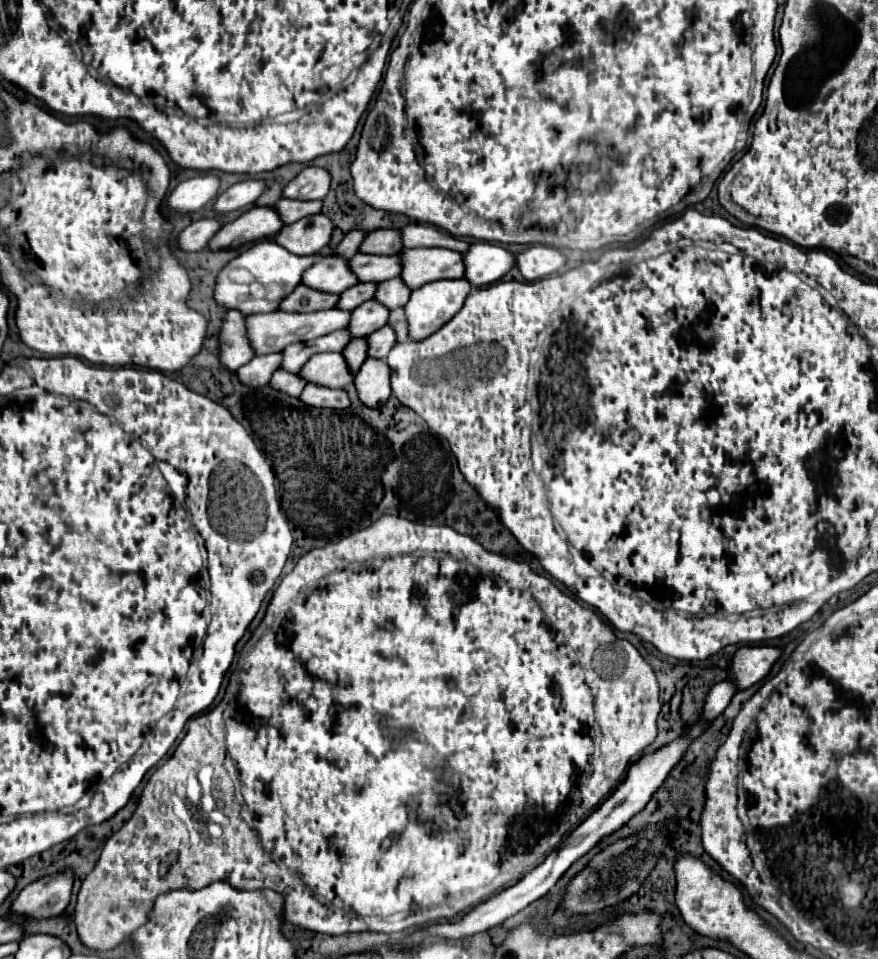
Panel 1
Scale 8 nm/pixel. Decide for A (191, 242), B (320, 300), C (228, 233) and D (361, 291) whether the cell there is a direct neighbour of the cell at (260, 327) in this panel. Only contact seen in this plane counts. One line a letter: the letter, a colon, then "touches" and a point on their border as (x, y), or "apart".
A: apart
B: touches (306, 312)
C: apart
D: touches (343, 309)

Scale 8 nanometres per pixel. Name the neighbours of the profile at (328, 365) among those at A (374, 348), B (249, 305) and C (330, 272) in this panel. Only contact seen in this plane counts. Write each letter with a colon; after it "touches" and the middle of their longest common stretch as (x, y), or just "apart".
A: apart
B: apart
C: apart

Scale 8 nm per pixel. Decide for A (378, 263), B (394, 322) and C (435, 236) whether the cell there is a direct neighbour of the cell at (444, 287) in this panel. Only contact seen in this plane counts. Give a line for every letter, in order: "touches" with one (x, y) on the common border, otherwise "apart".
A: apart
B: touches (406, 322)
C: apart

